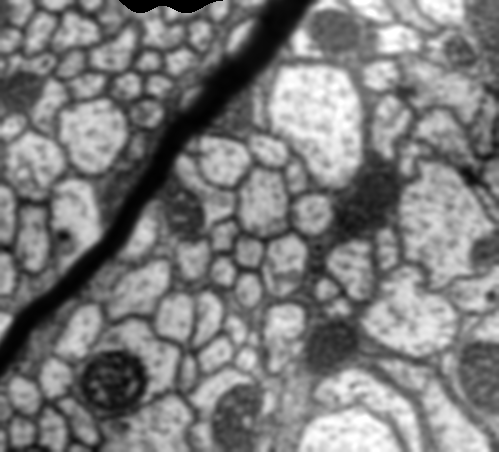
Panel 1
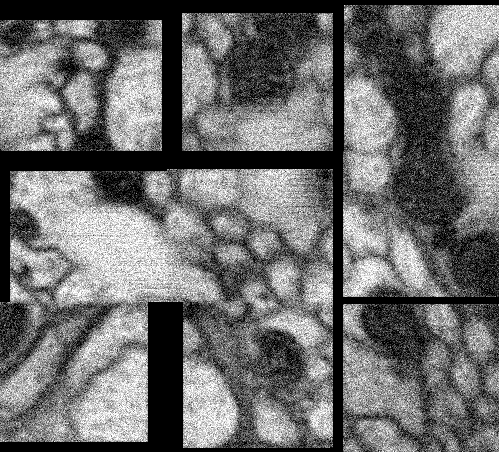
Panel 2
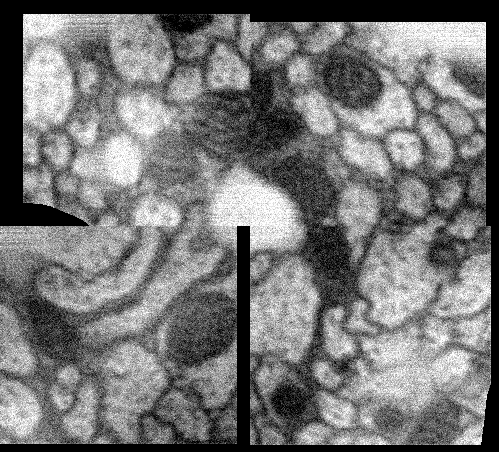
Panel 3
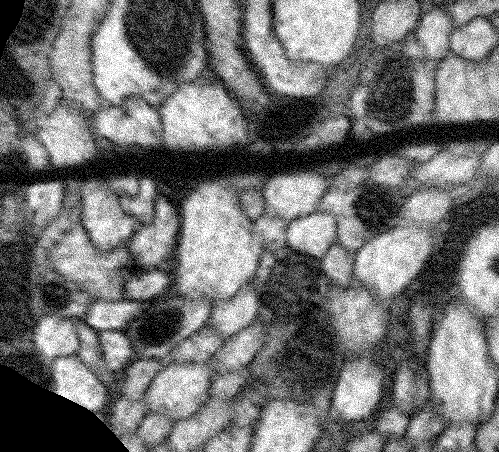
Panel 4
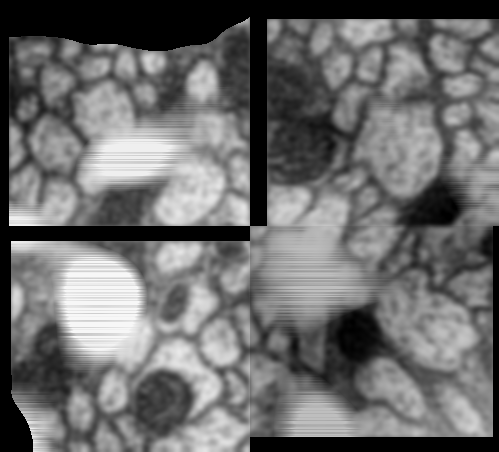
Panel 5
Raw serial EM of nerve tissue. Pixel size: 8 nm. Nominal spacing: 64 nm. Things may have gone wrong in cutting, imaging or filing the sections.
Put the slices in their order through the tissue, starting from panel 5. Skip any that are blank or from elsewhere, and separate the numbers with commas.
5, 2, 1, 4, 3

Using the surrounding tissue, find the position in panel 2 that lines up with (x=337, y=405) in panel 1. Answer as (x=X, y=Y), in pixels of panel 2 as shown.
(x=188, y=354)

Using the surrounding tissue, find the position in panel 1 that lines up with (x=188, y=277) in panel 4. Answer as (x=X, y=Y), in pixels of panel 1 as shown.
(x=340, y=88)

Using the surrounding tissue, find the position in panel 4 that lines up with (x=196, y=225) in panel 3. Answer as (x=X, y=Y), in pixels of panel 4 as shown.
(x=247, y=407)

